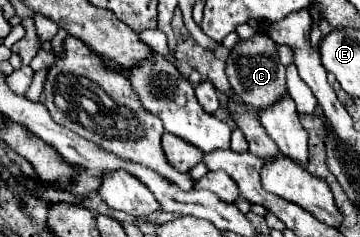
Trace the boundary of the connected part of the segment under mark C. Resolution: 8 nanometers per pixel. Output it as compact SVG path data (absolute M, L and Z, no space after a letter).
M257 33L253 39L241 41L241 45L235 47L229 53L229 57L227 57L227 77L229 77L233 93L239 91L239 99L255 111L267 109L275 101L279 101L279 97L287 95L285 67L279 63L275 43L267 35L261 35L261 33Z

